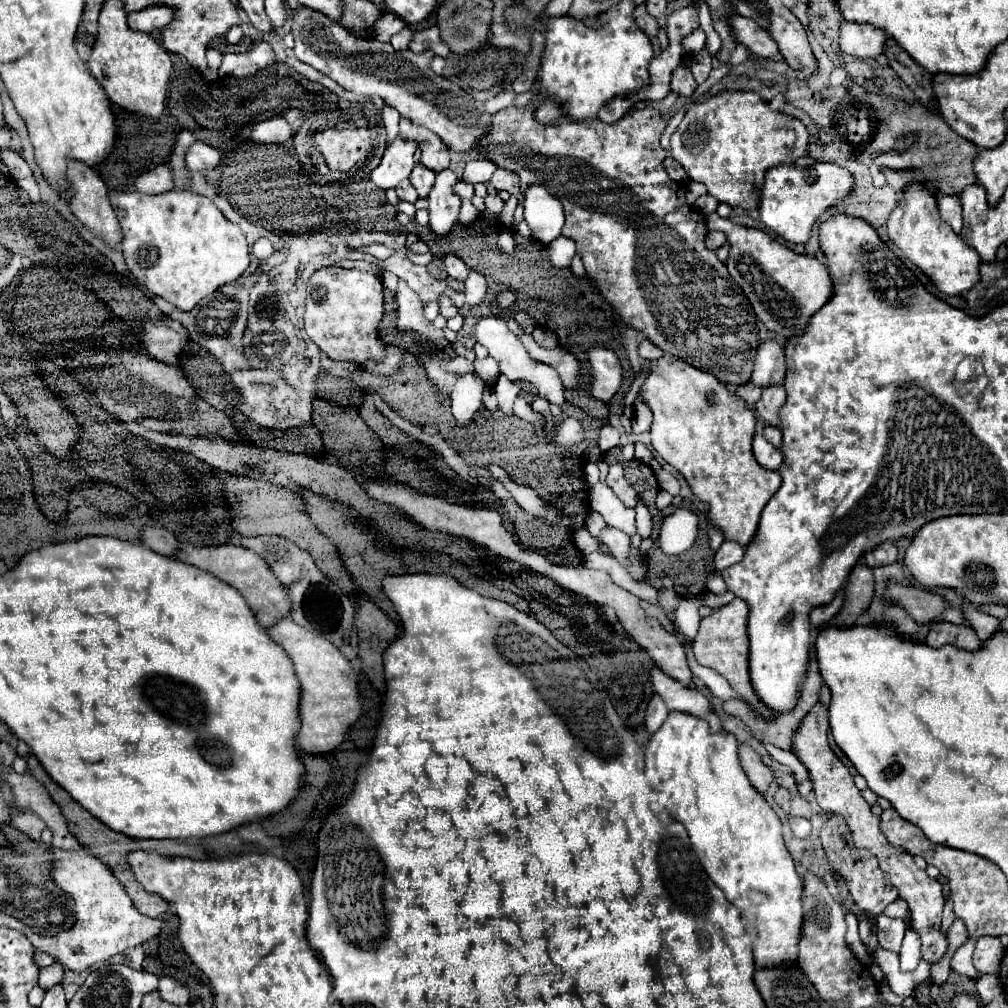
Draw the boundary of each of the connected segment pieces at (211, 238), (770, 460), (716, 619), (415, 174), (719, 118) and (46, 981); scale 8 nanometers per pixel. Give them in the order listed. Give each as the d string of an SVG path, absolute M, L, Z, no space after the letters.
M172 189L160 195L146 195L138 191L110 191L108 197L120 221L120 229L124 235L120 245L132 277L138 285L166 299L180 311L194 309L200 299L204 299L224 283L238 279L250 265L248 245L242 231L238 229L238 225L228 221L222 211L204 195L184 189Z
M760 431L754 435L752 447L754 447L754 457L756 457L756 461L758 461L764 469L778 471L778 467L780 467L780 463L782 463L782 453L780 453L772 443L768 443L768 441L762 437Z
M734 599L732 603L714 609L710 615L702 617L698 635L694 637L694 655L696 659L718 671L730 687L744 699L746 703L756 703L756 711L764 717L772 717L772 711L768 711L756 695L752 695L752 685L748 683L748 635L746 635L746 621L748 621L748 605L742 599Z
M420 163L414 167L414 171L410 175L410 183L418 191L418 197L420 199L426 199L428 197L434 179L436 179L436 173L434 171L428 171L426 167L420 167Z
M722 91L702 103L694 103L686 111L670 143L672 143L670 155L686 169L690 179L704 183L712 197L732 207L754 209L758 207L764 171L776 163L794 163L796 159L808 153L808 129L800 119L772 111L768 103L754 91Z
M54 961L52 965L40 969L40 979L38 979L38 983L40 983L44 989L50 989L52 985L56 985L56 983L62 981L62 975L64 975L62 963L60 963L60 961Z

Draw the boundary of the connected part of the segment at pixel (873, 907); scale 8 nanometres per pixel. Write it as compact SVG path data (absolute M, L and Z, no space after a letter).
M830 815L830 819L826 821L826 825L822 827L820 833L822 839L822 847L826 851L826 857L830 861L830 865L836 869L836 873L846 881L848 891L852 893L856 905L862 911L868 911L872 915L882 913L892 901L898 899L898 891L896 887L890 883L888 875L878 867L874 857L866 857L866 855L856 855L854 851L854 843L852 843L852 835L850 829L846 825L846 821L842 819L842 815Z

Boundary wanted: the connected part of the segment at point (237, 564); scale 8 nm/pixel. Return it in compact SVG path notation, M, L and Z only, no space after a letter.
M186 543L180 549L176 549L174 557L184 561L184 563L196 565L198 569L204 569L204 571L212 573L214 577L218 577L226 585L240 591L240 595L248 601L252 613L256 615L256 621L258 621L260 627L270 627L276 619L288 615L288 595L284 595L284 587L272 575L268 563L260 555L256 555L254 551L230 545L230 543L208 545L208 547Z

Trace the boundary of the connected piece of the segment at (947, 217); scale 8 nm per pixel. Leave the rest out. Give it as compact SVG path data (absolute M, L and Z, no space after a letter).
M940 193L938 195L938 207L940 207L940 215L946 223L950 223L950 227L960 233L962 229L962 203L958 199L958 195L946 195Z

